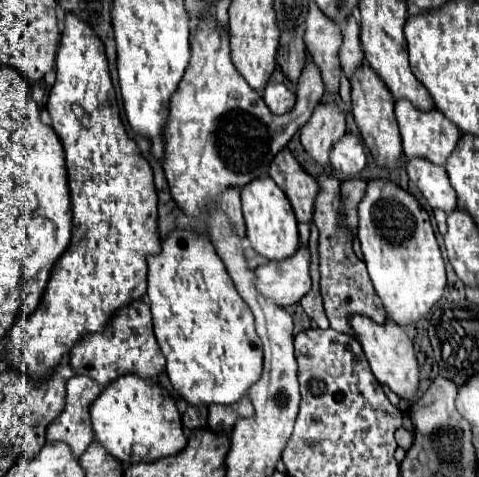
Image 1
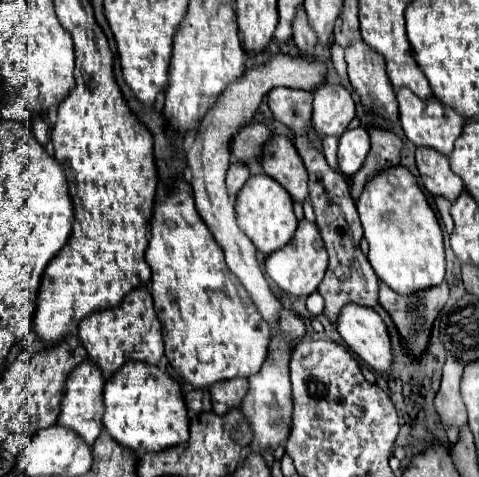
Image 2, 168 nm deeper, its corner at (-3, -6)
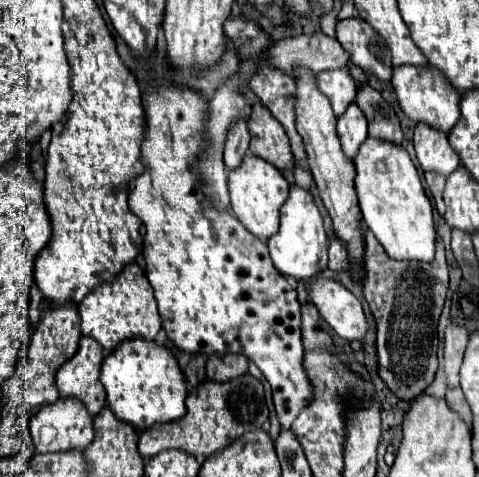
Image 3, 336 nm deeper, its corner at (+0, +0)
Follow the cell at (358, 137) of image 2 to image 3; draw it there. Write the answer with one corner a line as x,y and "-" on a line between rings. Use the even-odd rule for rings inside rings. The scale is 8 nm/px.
351,104
339,118
337,118
337,134
341,140
341,146
349,158
353,158
359,150
359,146
367,138
367,118
363,118
363,112
357,104

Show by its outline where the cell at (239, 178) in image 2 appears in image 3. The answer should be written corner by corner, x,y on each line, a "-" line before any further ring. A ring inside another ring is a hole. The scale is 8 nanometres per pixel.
239,118
239,122
235,122
235,126
231,126
231,134
227,134
225,152
223,152
225,166
229,170
239,166
245,152
249,152
249,132
247,132
247,122
243,122
243,118

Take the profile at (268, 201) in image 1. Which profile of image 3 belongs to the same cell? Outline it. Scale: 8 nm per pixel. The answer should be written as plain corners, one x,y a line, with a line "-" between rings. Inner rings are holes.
247,154
243,162
229,174
229,196
233,214
239,222
257,238
269,238
279,230
279,208
289,196
289,184
283,178
281,170
269,164
267,160

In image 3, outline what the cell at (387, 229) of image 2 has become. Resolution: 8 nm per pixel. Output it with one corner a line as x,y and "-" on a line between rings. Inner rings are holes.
369,136
353,162
357,166
355,188
365,224
381,242
385,252
395,260
431,262
435,256
433,208
407,150
391,146
391,142
375,142
375,138

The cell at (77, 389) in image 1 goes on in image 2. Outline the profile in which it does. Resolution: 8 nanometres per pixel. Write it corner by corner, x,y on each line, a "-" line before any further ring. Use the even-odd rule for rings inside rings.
84,360
82,366
74,368
66,382
64,398
62,398
62,412
58,416
58,426
74,430
84,438
88,446
94,444
98,434
102,432
102,414
104,414
104,402
102,402
102,388
104,388
104,374
98,370
96,364

